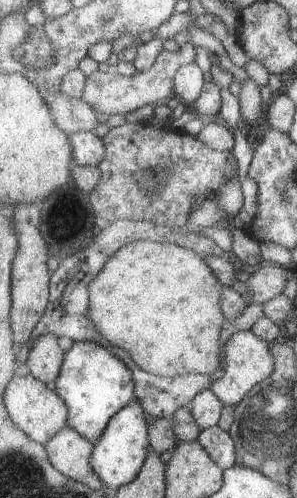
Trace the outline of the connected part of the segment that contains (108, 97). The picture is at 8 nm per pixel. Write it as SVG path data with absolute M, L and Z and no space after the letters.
M189 40L180 46L179 51L163 50L154 64L147 71L135 71L131 76L122 76L115 71L94 71L88 76L83 100L91 104L101 116L136 112L146 105L165 102L174 95L175 76L182 66L194 63L196 60L196 46Z

